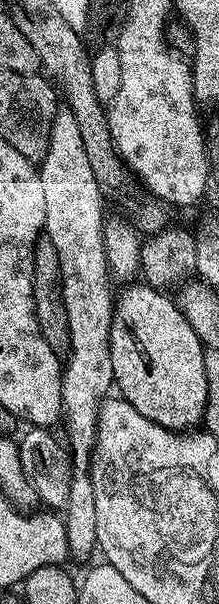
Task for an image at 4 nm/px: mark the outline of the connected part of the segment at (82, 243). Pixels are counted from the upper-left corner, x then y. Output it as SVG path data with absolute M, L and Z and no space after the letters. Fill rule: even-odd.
M59 108L54 116L52 131L48 141L48 151L37 166L40 184L44 194L44 230L50 238L52 247L56 247L56 255L60 255L60 275L62 276L62 302L68 315L68 335L70 336L70 351L64 361L62 371L62 412L64 425L66 421L66 437L69 452L72 454L74 478L70 484L68 503L64 510L66 534L70 547L70 557L86 561L95 556L98 548L96 539L96 494L92 491L90 482L90 454L94 452L96 431L98 430L98 411L102 408L104 398L111 392L114 385L112 371L112 355L110 354L110 324L114 318L115 296L110 295L112 274L106 264L106 248L102 230L102 204L104 198L96 183L96 175L92 175L92 167L88 163L88 155L84 152L84 138L80 135L80 123L76 123L76 115L68 108Z

